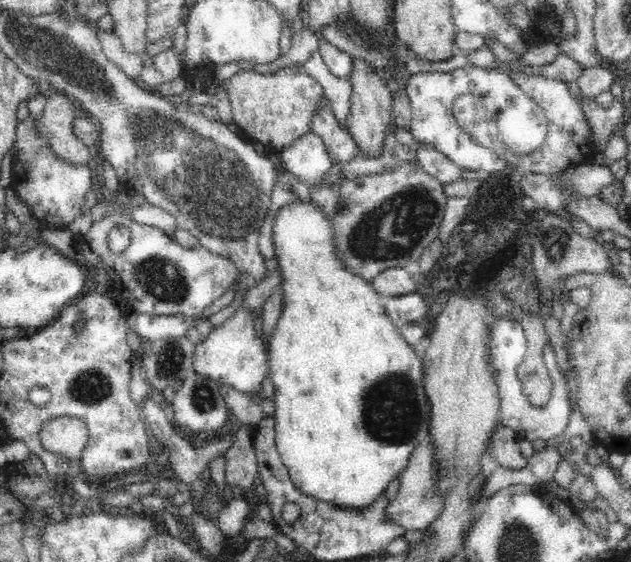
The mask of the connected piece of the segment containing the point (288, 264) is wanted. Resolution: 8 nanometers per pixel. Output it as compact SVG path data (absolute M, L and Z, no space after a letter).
M312 200L290 203L282 206L277 212L273 224L274 250L277 260L277 269L283 282L279 288L282 293L283 307L281 317L271 335L268 349L269 375L274 385L275 399L275 439L278 452L286 467L289 478L302 494L330 503L340 508L354 508L364 511L372 506L380 495L384 494L388 484L403 473L404 467L411 457L412 451L420 443L427 442L431 426L431 412L427 395L424 389L422 359L418 357L412 347L400 334L399 326L386 314L379 300L380 294L372 286L371 281L365 281L358 275L352 274L344 262L338 259L334 244L334 233L330 217L324 215L322 208Z

